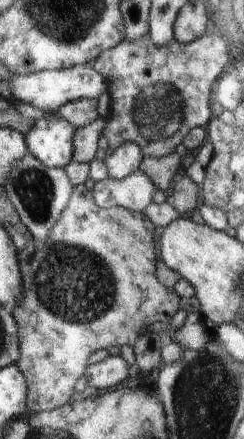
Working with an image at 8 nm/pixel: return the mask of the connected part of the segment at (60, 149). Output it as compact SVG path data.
M46 114L33 122L25 136L28 151L48 167L64 167L71 161L75 126L59 114Z

